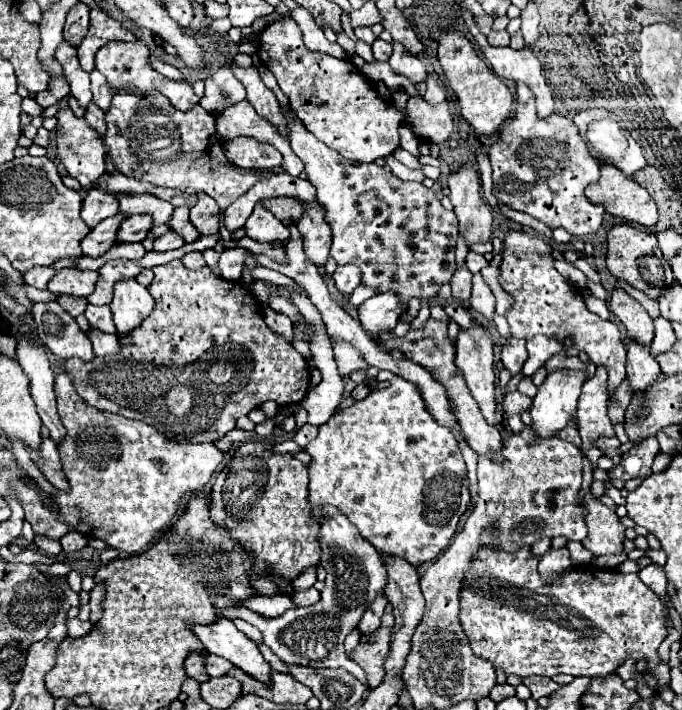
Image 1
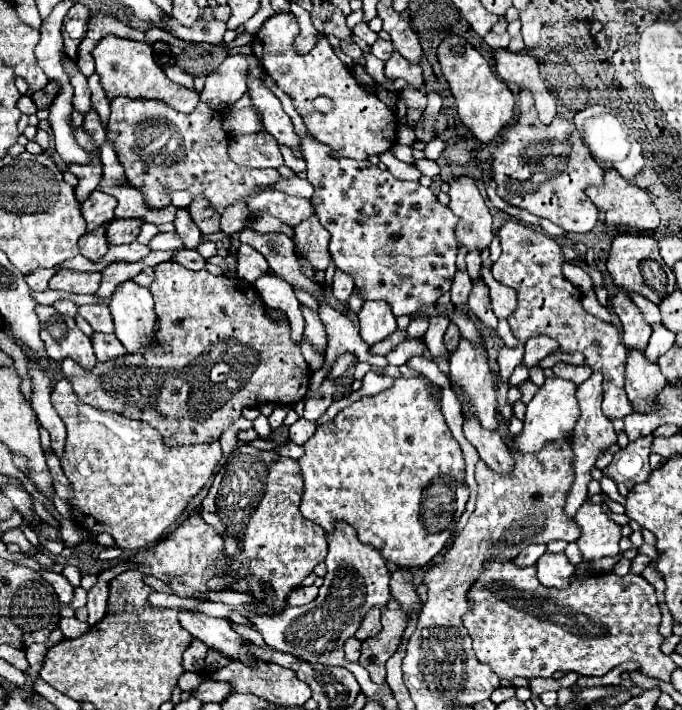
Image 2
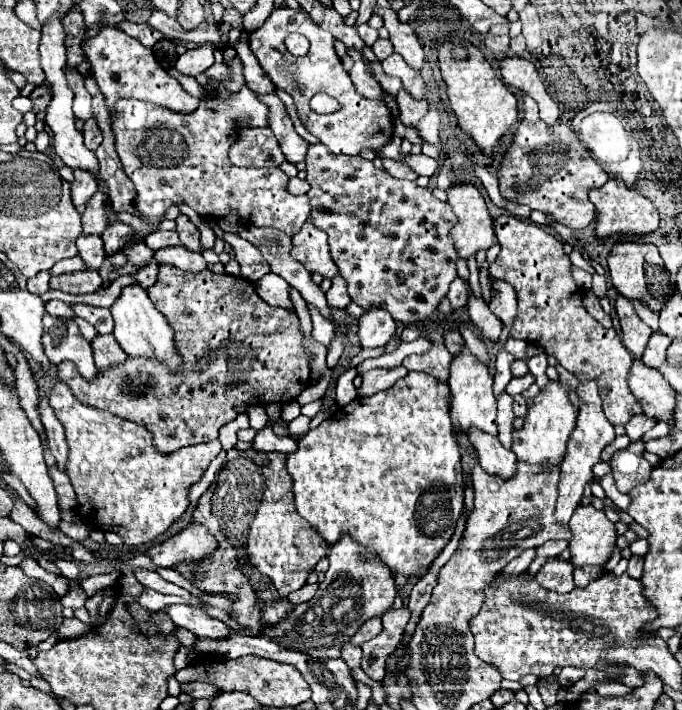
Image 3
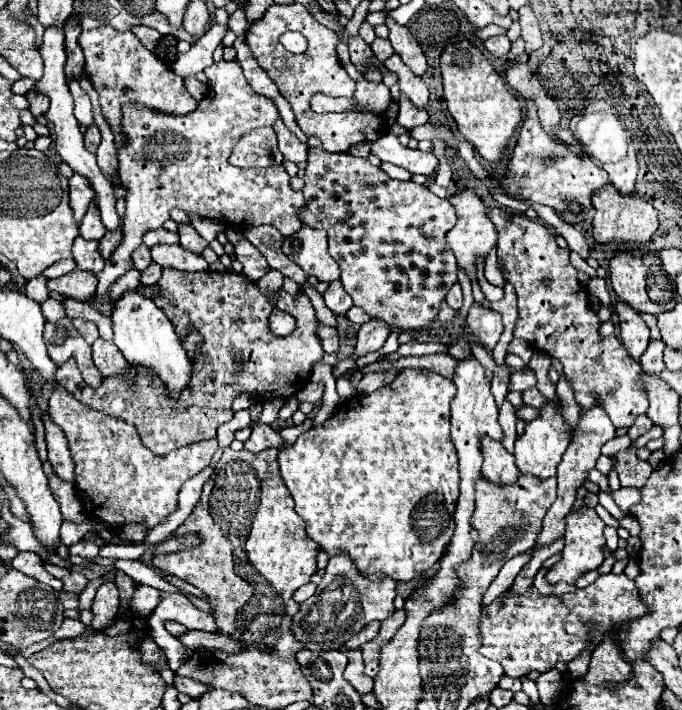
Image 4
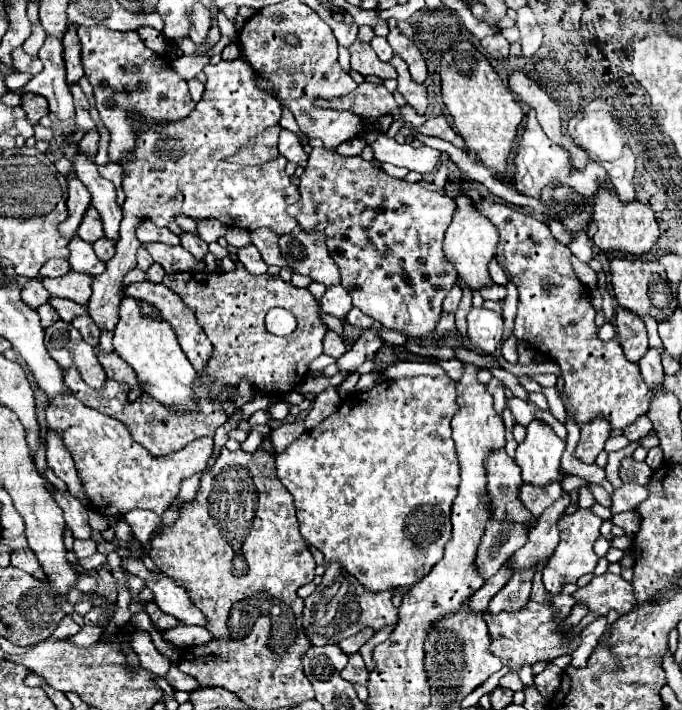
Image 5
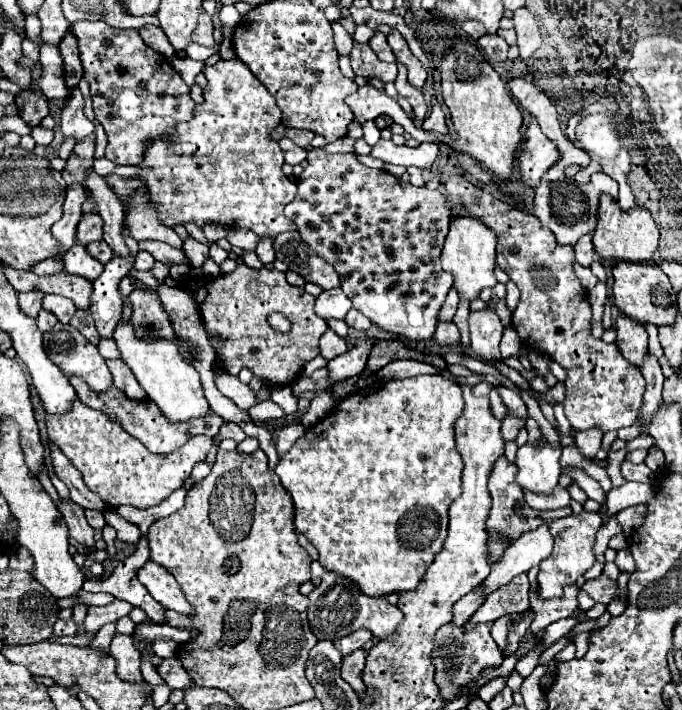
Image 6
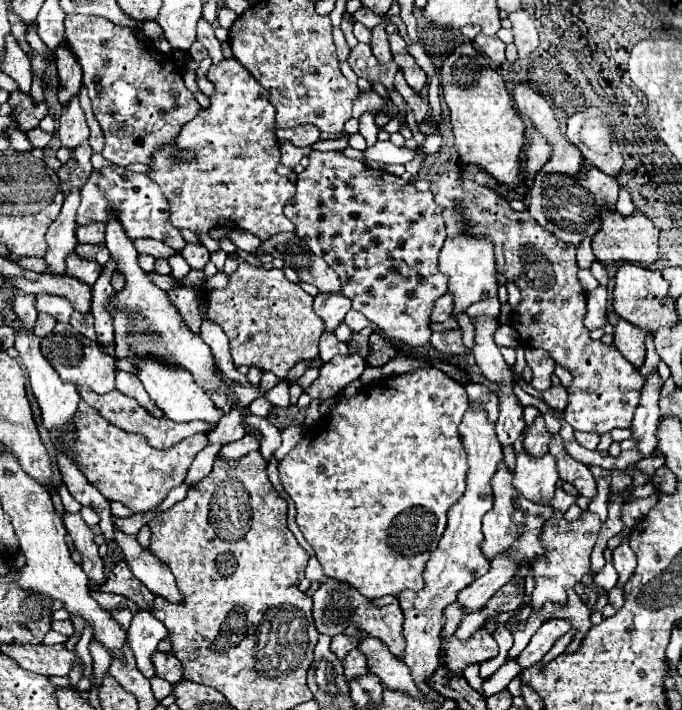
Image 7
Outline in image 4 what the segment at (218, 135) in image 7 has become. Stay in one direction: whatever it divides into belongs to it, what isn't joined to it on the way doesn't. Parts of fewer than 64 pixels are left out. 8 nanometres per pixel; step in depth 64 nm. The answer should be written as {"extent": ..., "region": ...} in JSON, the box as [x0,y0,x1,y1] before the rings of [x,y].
{"extent":[92,60,306,316],"region":[[[236,60],[226,62],[214,62],[204,70],[208,76],[208,94],[198,102],[198,108],[186,116],[172,116],[164,114],[152,108],[146,108],[144,104],[124,104],[122,106],[122,134],[124,134],[124,146],[118,150],[120,160],[120,180],[126,186],[126,220],[122,222],[122,244],[116,248],[116,252],[106,260],[104,270],[98,272],[98,290],[94,296],[92,306],[100,312],[106,312],[110,316],[112,302],[108,298],[110,284],[126,274],[132,268],[132,252],[142,244],[142,236],[150,230],[160,228],[166,220],[172,208],[180,208],[186,212],[194,212],[202,218],[220,220],[226,226],[236,226],[238,230],[270,224],[278,228],[284,236],[292,236],[302,228],[300,210],[306,206],[306,200],[302,192],[294,192],[290,188],[290,176],[282,166],[270,166],[270,168],[236,168],[228,162],[228,156],[232,154],[234,144],[240,140],[244,132],[250,132],[252,128],[260,126],[272,126],[276,122],[278,108],[276,104],[256,94],[250,84],[244,78],[244,72]]]}

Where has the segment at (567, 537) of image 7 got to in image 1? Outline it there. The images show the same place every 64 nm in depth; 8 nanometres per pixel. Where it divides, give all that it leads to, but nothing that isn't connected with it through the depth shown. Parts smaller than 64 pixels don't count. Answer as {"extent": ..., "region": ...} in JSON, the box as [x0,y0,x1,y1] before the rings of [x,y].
{"extent":[582,492,626,556],"region":[[[590,492],[584,496],[584,504],[588,508],[588,516],[586,516],[588,536],[582,540],[584,546],[594,556],[620,554],[624,550],[626,528],[620,524],[620,518],[616,516],[616,512],[612,508],[604,506]]]}

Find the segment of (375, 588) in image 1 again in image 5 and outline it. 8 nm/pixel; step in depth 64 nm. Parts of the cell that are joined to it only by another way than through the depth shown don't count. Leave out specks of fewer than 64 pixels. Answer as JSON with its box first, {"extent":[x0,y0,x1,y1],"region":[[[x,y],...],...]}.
{"extent":[302,562,398,646],"region":[[[330,562],[326,564],[322,582],[304,600],[302,612],[304,634],[308,636],[312,646],[324,646],[324,644],[340,644],[344,638],[350,638],[352,634],[368,626],[380,630],[384,628],[384,624],[396,624],[398,608],[392,604],[392,596],[394,596],[392,588],[382,592],[366,590],[342,564]]]}

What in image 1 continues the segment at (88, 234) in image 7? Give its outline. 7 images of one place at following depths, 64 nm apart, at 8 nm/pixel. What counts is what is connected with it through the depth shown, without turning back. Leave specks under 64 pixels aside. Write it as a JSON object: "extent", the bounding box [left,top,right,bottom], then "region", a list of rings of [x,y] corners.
{"extent":[82,188,118,228],"region":[[[90,188],[88,196],[84,198],[84,208],[82,208],[82,218],[84,222],[94,228],[98,222],[102,222],[108,216],[114,216],[118,212],[118,198],[100,192],[98,188]]]}

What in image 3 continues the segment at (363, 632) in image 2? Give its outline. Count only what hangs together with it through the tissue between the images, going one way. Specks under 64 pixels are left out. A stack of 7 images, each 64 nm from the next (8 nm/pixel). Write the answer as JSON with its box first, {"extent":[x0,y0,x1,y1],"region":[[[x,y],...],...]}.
{"extent":[352,618,382,644],"region":[[[380,618],[366,620],[366,622],[358,628],[358,632],[352,636],[352,642],[354,642],[354,644],[362,644],[362,642],[366,642],[366,640],[372,640],[378,632],[382,632],[382,622],[380,622]]]}

